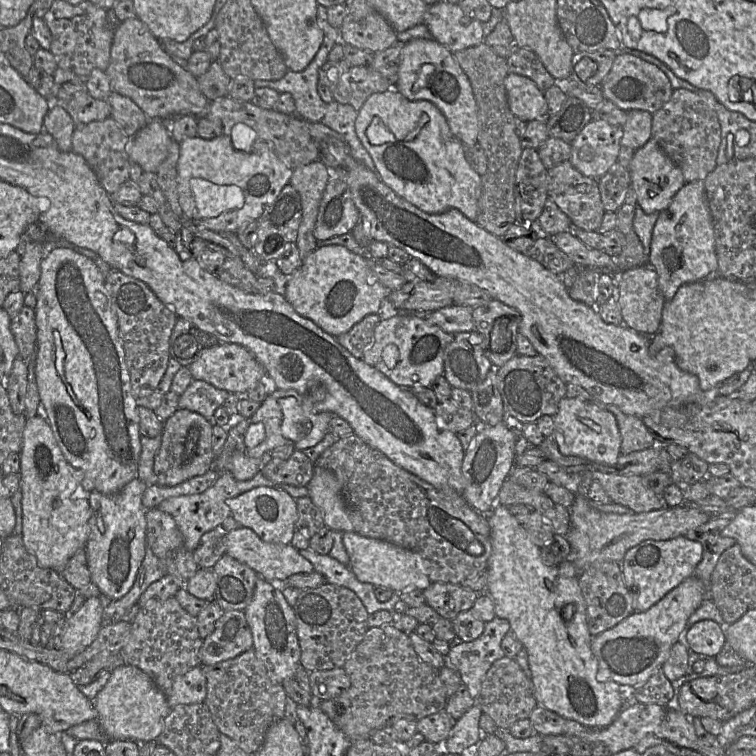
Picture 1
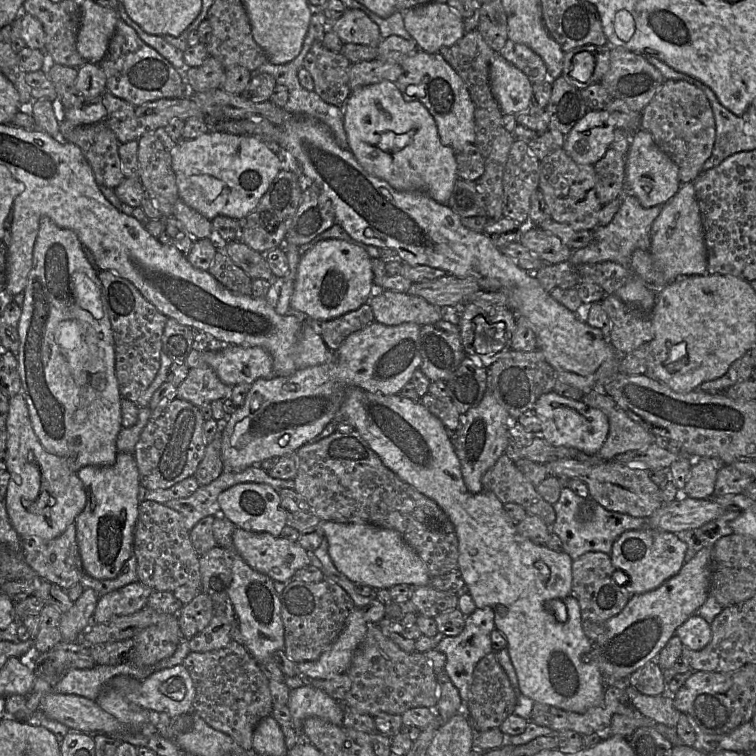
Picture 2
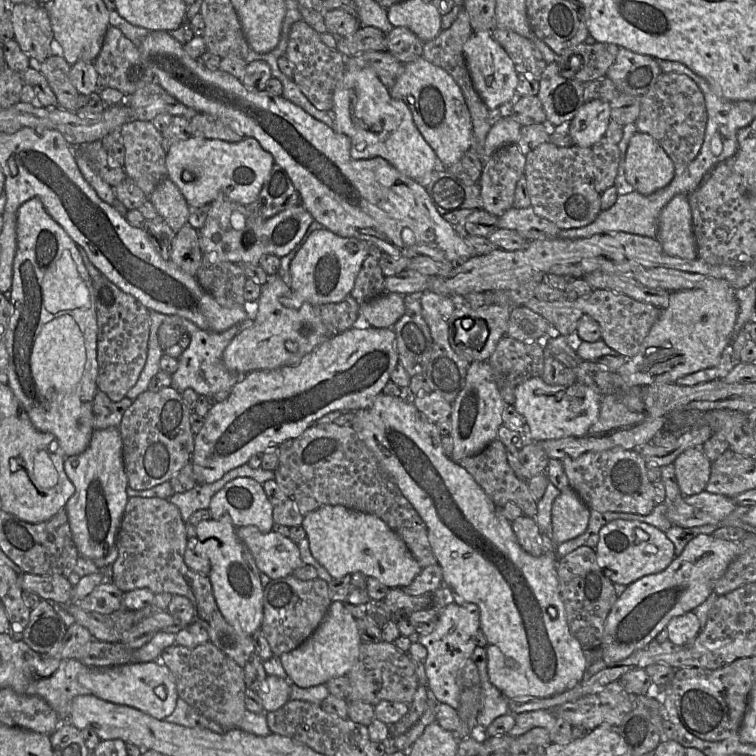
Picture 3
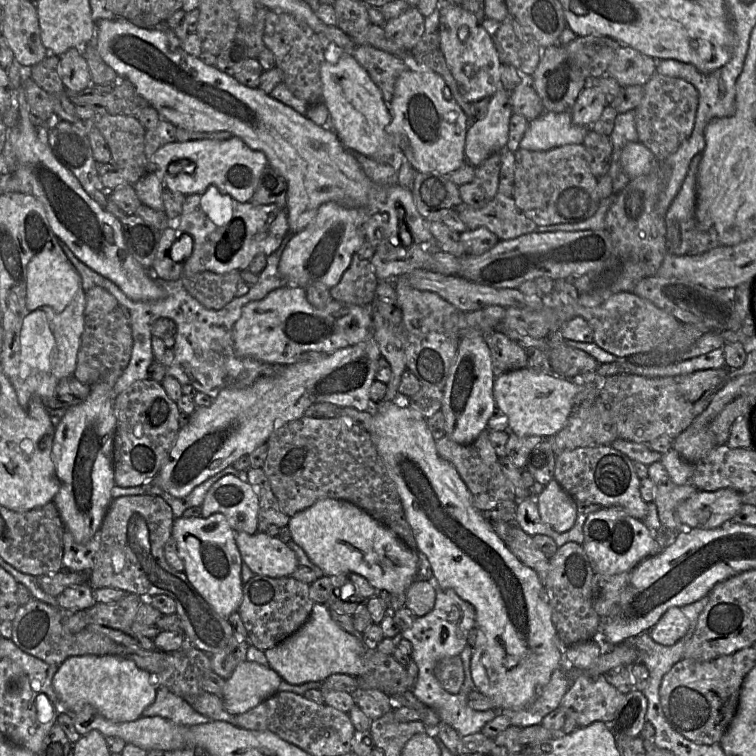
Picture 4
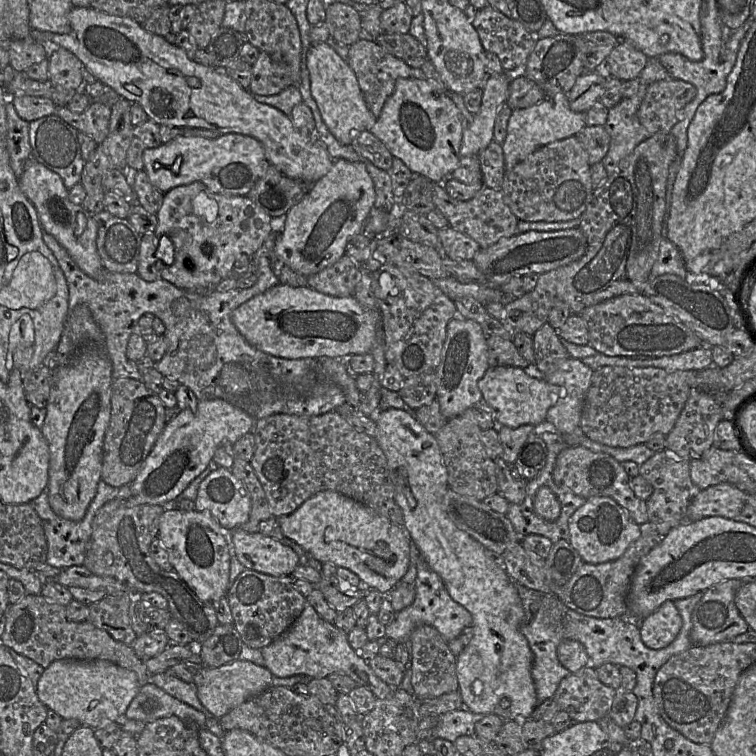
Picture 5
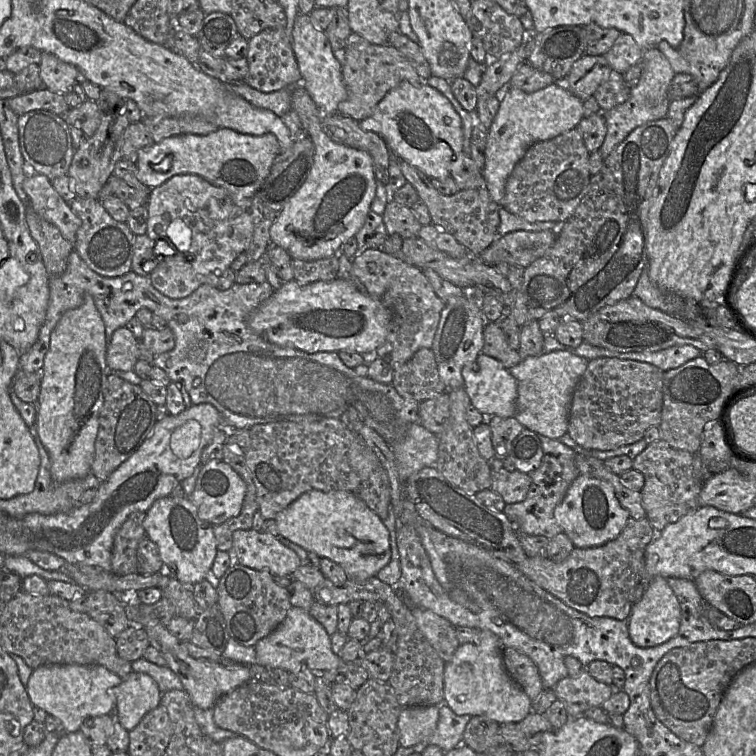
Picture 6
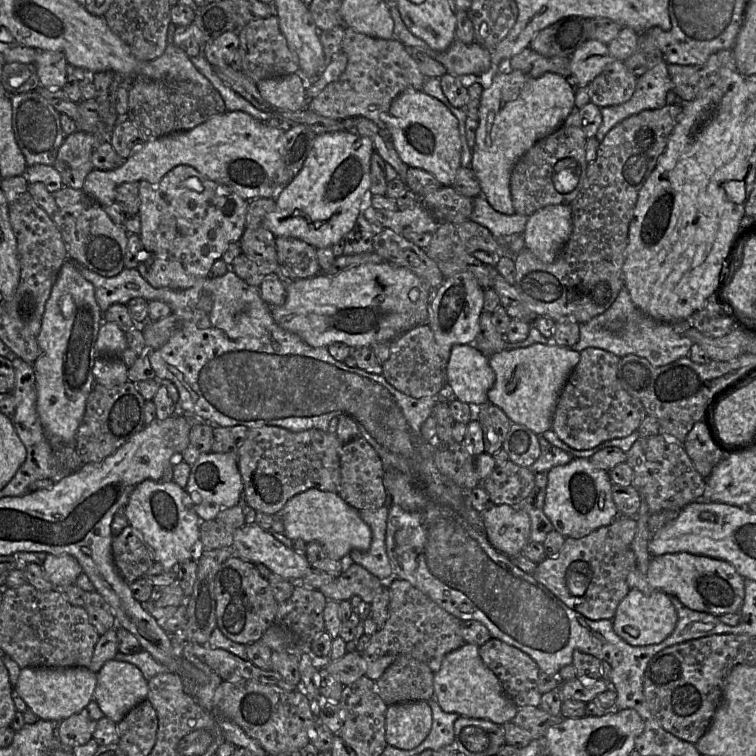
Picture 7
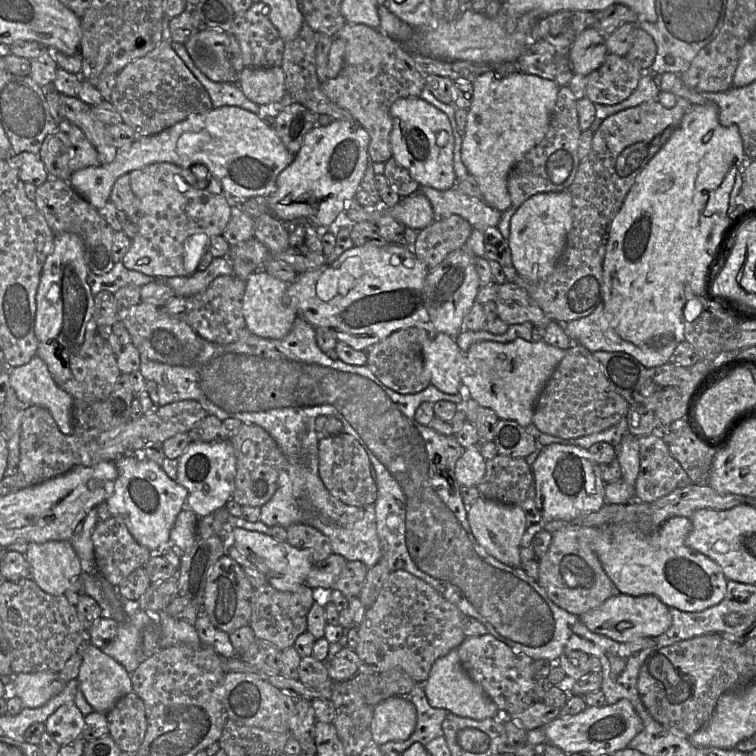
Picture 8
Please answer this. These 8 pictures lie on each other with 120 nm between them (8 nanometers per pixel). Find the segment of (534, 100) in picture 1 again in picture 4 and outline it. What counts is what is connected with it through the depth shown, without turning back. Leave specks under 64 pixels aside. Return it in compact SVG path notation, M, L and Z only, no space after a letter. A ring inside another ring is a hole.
M440 4L438 33L446 63L464 100L476 102L491 97L503 88L500 71L502 63L495 45L472 13L456 4Z

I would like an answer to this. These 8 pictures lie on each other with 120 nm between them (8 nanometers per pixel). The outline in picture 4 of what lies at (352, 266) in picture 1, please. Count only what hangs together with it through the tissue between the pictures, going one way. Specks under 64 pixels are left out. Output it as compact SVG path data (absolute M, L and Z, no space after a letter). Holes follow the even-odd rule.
M335 202L322 204L313 220L292 235L283 250L278 268L288 280L288 286L305 288L310 285L335 286L349 267L351 259L366 240L362 233L365 211L341 206Z

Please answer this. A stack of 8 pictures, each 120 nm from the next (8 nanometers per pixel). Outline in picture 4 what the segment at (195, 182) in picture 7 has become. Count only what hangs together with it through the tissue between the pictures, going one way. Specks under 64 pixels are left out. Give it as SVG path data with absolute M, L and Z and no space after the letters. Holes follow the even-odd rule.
M209 186L201 193L186 195L181 214L178 218L169 219L169 227L192 237L192 249L183 268L183 274L187 275L248 269L258 254L268 256L275 252L289 231L286 208L275 204L241 203L215 186Z

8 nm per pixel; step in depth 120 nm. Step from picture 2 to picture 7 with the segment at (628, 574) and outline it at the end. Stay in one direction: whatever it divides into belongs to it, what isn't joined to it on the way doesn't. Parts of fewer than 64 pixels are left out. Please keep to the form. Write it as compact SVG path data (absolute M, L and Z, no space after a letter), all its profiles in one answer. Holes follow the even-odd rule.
M574 458L565 465L553 467L548 473L543 511L554 530L564 537L578 539L610 525L619 516L612 499L611 483L607 472L595 467L587 458Z

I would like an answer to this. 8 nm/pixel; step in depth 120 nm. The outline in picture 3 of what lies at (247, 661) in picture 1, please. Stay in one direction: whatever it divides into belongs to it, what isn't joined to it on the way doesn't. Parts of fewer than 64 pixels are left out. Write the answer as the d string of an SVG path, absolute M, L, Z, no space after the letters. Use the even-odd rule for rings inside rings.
M210 642L195 648L173 645L167 647L161 654L160 663L164 664L175 679L178 697L196 709L206 718L218 723L224 729L238 728L246 712L244 673L242 668Z

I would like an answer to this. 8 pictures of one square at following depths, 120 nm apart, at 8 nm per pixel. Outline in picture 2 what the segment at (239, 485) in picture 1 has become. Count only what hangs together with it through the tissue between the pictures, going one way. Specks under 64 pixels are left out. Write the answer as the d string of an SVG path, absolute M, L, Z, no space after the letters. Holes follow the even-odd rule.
M250 466L242 471L223 473L211 483L200 486L190 496L167 501L164 505L181 514L184 527L189 532L202 518L215 516L220 511L218 496L222 492L247 482L266 484L277 492L293 489L293 481L271 478L263 469Z

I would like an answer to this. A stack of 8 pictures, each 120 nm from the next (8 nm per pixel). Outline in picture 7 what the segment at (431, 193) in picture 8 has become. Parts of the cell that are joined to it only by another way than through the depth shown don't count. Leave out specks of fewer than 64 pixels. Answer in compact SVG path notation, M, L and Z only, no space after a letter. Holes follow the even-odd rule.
M480 194L473 198L471 220L488 229L495 238L505 238L523 234L528 217L517 213L499 213Z

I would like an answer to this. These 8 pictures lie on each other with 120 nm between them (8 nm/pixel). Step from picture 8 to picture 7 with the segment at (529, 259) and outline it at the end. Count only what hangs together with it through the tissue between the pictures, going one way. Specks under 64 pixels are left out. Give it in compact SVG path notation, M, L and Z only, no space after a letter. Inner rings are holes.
M571 205L544 207L528 217L522 234L525 249L540 261L552 263L568 241L572 231Z

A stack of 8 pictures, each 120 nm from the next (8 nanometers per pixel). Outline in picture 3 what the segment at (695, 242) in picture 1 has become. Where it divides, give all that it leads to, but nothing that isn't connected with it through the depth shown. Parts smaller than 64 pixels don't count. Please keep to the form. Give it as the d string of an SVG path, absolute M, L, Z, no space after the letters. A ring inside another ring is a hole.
M689 194L675 195L662 209L657 239L665 253L693 260L698 258L692 226Z

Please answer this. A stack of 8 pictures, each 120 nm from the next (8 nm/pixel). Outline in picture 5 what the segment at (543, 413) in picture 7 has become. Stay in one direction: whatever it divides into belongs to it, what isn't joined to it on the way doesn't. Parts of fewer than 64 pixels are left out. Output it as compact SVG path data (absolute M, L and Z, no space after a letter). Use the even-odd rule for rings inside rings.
M569 357L555 371L544 375L546 382L563 388L562 395L549 408L545 419L560 435L569 435L579 428L592 374L593 371L581 360Z

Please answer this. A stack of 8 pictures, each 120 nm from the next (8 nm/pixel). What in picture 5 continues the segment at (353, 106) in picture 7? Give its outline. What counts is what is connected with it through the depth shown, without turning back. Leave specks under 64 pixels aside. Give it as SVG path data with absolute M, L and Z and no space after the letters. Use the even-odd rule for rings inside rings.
M361 37L349 46L347 63L356 75L368 108L377 118L380 116L385 102L393 93L396 81L400 78L414 77L415 71L420 71L420 69L413 69L402 59L388 53L374 40L367 37Z

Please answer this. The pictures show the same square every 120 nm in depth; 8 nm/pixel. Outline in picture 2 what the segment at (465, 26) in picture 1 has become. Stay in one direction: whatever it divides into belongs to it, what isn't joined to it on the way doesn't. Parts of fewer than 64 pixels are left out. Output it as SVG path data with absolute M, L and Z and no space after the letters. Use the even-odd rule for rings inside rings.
M428 2L410 8L403 13L404 25L419 49L439 53L442 47L452 46L466 33L463 18L447 3Z

